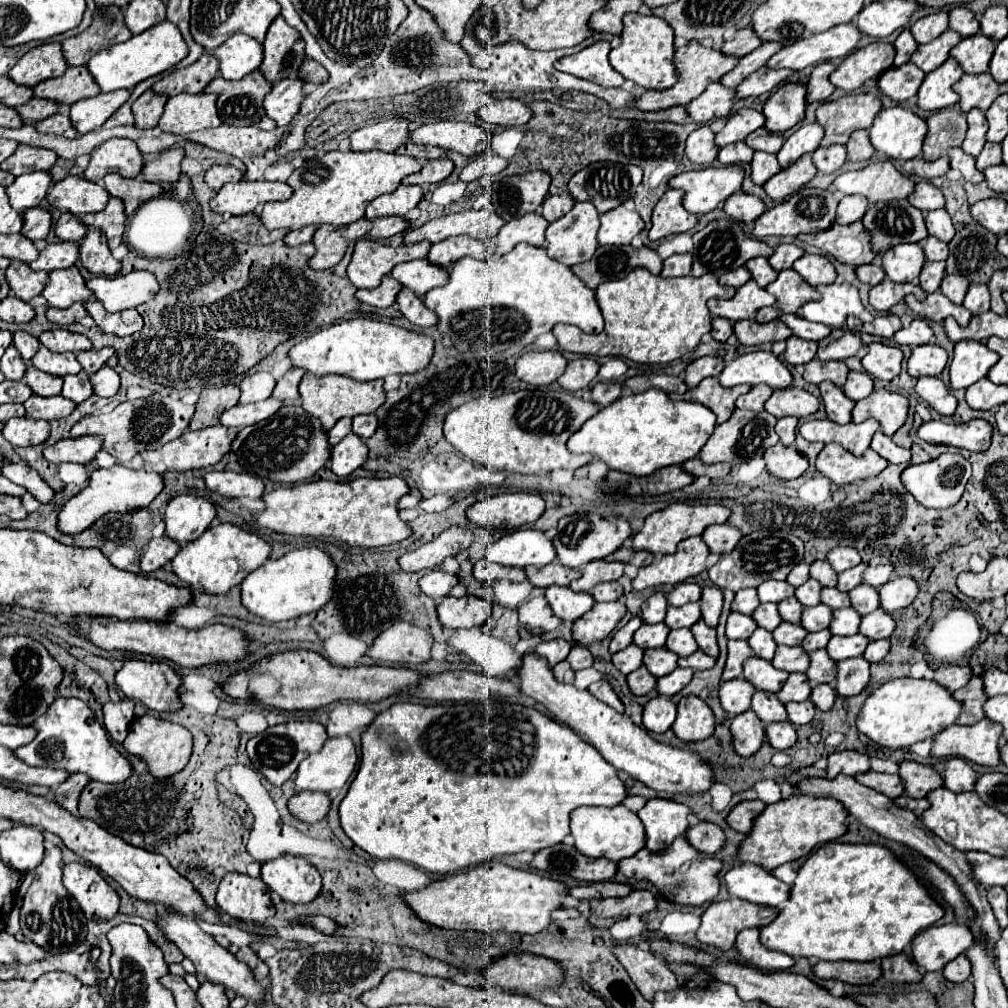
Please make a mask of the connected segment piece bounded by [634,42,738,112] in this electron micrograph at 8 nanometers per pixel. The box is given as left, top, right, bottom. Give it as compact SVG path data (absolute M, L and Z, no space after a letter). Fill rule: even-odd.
M688 42L686 46L678 48L674 54L674 66L678 72L678 82L668 90L646 90L642 96L638 96L634 100L634 106L640 110L646 110L646 112L666 110L672 106L686 106L694 98L698 98L710 82L718 82L726 72L730 72L736 66L736 62L738 62L738 58L724 56L722 52L712 50L712 48L704 48L698 42Z

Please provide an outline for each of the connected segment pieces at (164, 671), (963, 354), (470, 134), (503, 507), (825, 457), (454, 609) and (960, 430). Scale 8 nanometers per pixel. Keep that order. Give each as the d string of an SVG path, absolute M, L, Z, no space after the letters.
M128 660L116 674L118 688L130 700L138 700L156 712L174 712L182 708L178 688L182 684L176 670L166 662Z
M962 340L954 348L954 358L950 362L950 384L952 388L966 390L998 362L998 354L992 352L984 342Z
M436 122L424 124L410 130L408 136L414 144L436 146L442 150L452 150L462 156L478 156L490 148L490 136L482 126L468 122Z
M516 492L490 496L484 502L476 502L468 508L468 520L484 528L514 530L524 524L534 524L544 512L544 500L540 494Z
M826 444L816 458L816 470L838 486L876 476L886 466L888 462L872 448L868 448L862 456L854 456L840 444Z
M446 596L438 604L438 618L446 628L482 626L490 614L490 604L478 596Z
M970 420L964 424L946 422L924 422L918 428L918 436L930 444L946 444L956 448L966 448L970 452L982 452L990 448L992 424L986 420Z

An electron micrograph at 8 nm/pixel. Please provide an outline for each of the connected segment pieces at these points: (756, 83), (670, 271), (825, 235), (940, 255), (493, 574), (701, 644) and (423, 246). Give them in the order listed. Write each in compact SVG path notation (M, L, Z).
M764 66L762 70L756 70L746 80L742 80L742 84L736 88L736 100L748 98L748 96L760 96L764 92L772 92L790 74L792 74L792 70L770 70Z
M674 254L664 260L662 276L674 278L674 276L688 276L692 266L692 254Z
M854 222L848 226L834 224L828 230L816 234L800 234L798 238L820 248L842 264L862 266L870 264L876 258L876 252L870 246L870 232L862 226L862 222Z
M928 236L926 244L924 244L924 254L928 260L946 260L948 258L948 244L940 242L934 236Z
M488 558L480 560L474 568L474 574L480 582L496 582L496 580L510 580L510 582L524 582L526 572L524 568L510 568L510 566L500 566L492 564Z
M698 620L692 628L692 634L696 638L696 644L698 644L698 650L702 650L704 654L710 654L712 658L718 656L718 644L716 644L716 630L706 626L706 622Z
M358 240L348 266L350 282L356 288L376 288L380 280L386 274L390 274L396 264L410 262L416 258L426 258L428 250L430 250L430 242L426 240L398 248L392 248L376 240Z

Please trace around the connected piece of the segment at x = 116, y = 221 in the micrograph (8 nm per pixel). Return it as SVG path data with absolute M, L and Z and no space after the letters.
M110 198L108 204L106 204L106 208L102 212L82 216L82 224L100 228L106 234L110 250L114 250L116 246L120 246L122 232L124 232L124 222L126 222L124 204L118 198Z

